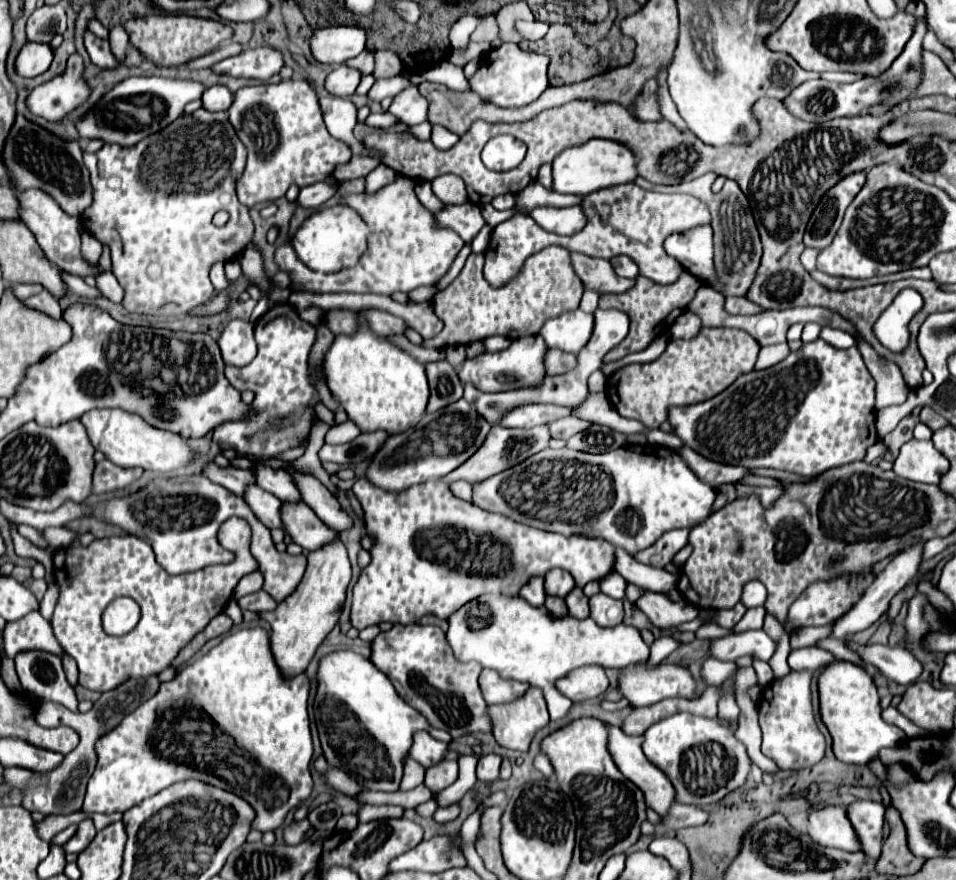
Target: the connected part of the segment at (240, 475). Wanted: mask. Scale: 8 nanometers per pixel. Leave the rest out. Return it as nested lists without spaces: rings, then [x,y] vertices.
[[[215,463],[205,465],[205,475],[217,483],[227,487],[231,493],[237,493],[239,497],[245,497],[245,491],[249,485],[257,485],[257,477],[251,469],[239,469],[239,467],[219,467]]]

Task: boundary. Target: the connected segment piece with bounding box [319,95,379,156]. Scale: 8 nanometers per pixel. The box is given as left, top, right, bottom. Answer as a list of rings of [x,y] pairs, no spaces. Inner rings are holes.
[[[327,95],[327,97],[319,99],[319,105],[323,111],[327,131],[335,139],[349,143],[354,155],[379,155],[375,151],[366,149],[362,144],[360,145],[360,154],[358,153],[359,141],[355,141],[355,137],[353,137],[353,125],[357,123],[357,107],[349,99]]]

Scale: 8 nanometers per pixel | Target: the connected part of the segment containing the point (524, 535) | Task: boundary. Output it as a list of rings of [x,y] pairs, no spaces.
[[[361,477],[355,481],[353,493],[363,507],[365,529],[375,537],[371,563],[353,587],[351,623],[359,631],[381,621],[397,623],[395,615],[401,615],[401,625],[417,623],[423,615],[447,619],[481,593],[517,597],[521,585],[533,577],[545,577],[555,567],[569,571],[577,587],[613,571],[615,547],[611,543],[581,535],[565,537],[515,523],[457,499],[441,479],[405,491],[383,491]]]

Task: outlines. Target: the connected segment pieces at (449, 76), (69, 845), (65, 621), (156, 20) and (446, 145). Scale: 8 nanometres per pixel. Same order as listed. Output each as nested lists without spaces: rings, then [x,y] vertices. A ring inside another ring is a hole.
[[[448,60],[437,63],[422,74],[410,74],[403,69],[400,75],[407,77],[415,85],[419,85],[423,81],[430,81],[444,84],[456,91],[464,92],[470,90],[470,85],[464,75],[463,69],[453,65]]]
[[[85,819],[79,823],[79,831],[71,837],[71,841],[67,841],[63,847],[67,853],[81,853],[87,845],[93,840],[97,831],[91,819]]]
[[[117,535],[117,537],[95,539],[89,547],[81,547],[79,541],[75,541],[73,545],[63,547],[53,555],[53,567],[55,567],[55,579],[61,587],[55,613],[49,621],[53,627],[53,635],[63,647],[63,651],[77,661],[79,685],[91,691],[105,693],[105,691],[117,689],[129,679],[145,679],[169,667],[169,663],[179,653],[179,649],[185,647],[201,629],[205,629],[205,625],[215,615],[219,615],[225,609],[239,579],[247,573],[257,571],[257,559],[237,557],[233,563],[209,565],[195,573],[181,573],[181,575],[171,577],[157,565],[153,549],[143,539],[135,535]],[[121,595],[133,597],[139,603],[141,619],[129,635],[111,637],[101,627],[101,613],[115,597],[121,597]]]
[[[145,15],[139,19],[131,19],[125,23],[129,33],[129,43],[137,47],[145,57],[155,61],[157,65],[183,65],[189,59],[201,57],[213,51],[221,39],[229,39],[233,29],[213,19],[193,17],[193,15]]]
[[[433,125],[433,135],[431,135],[431,141],[437,149],[451,149],[457,141],[459,141],[459,135],[447,131],[445,127],[439,127],[439,125]]]

